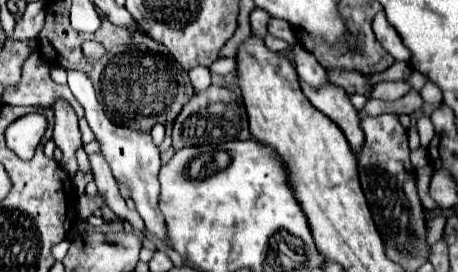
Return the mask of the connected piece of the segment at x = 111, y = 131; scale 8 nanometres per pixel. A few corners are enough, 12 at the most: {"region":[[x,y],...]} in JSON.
{"region":[[86,73],[68,87],[144,225],[164,245],[160,149],[148,131],[108,123]]}

